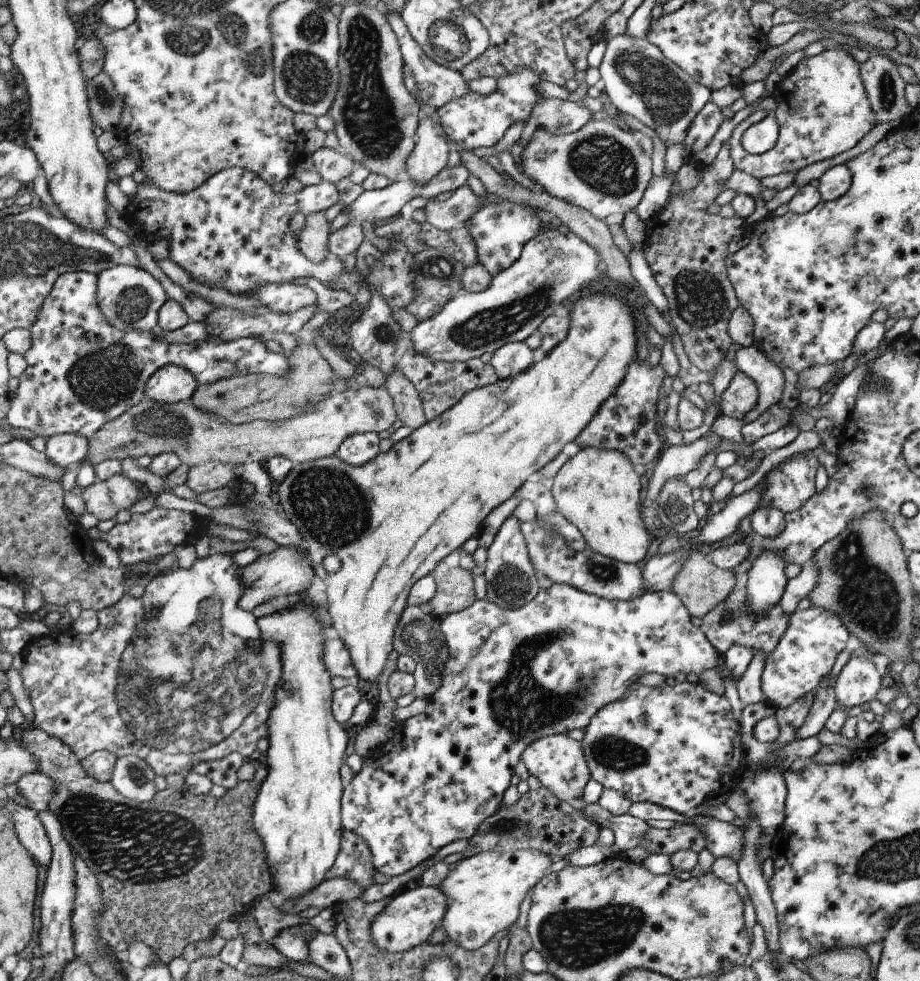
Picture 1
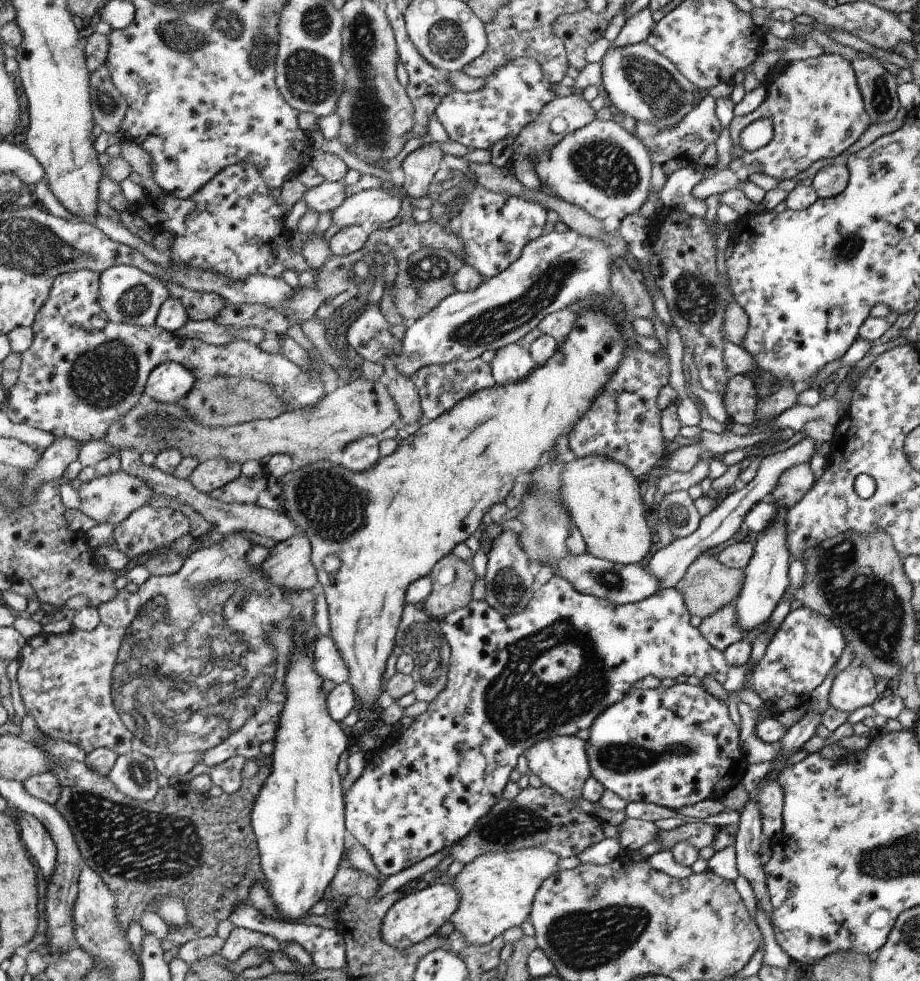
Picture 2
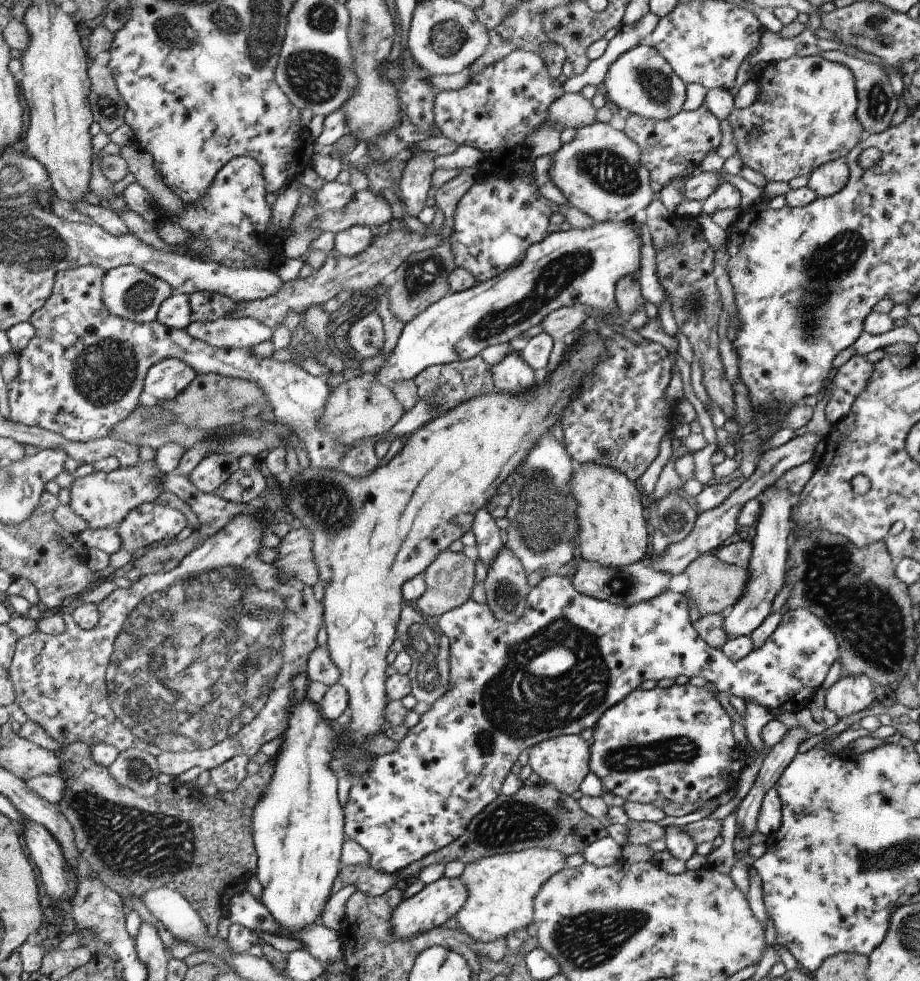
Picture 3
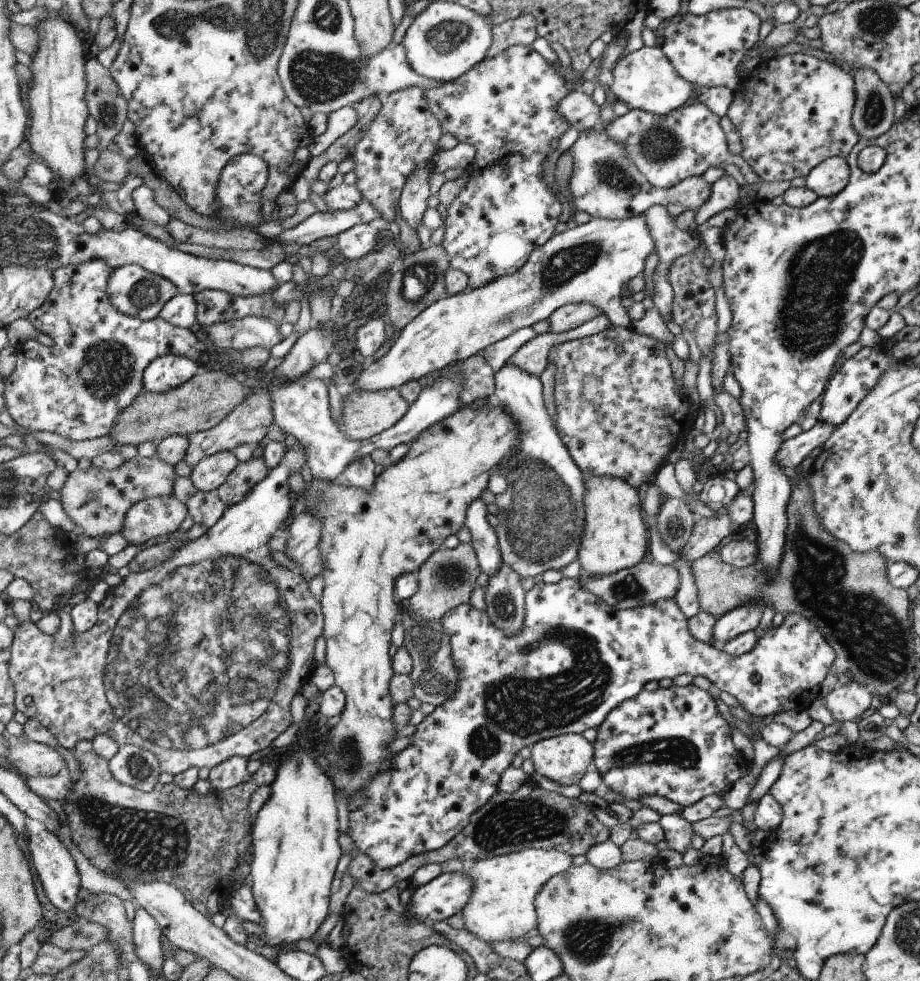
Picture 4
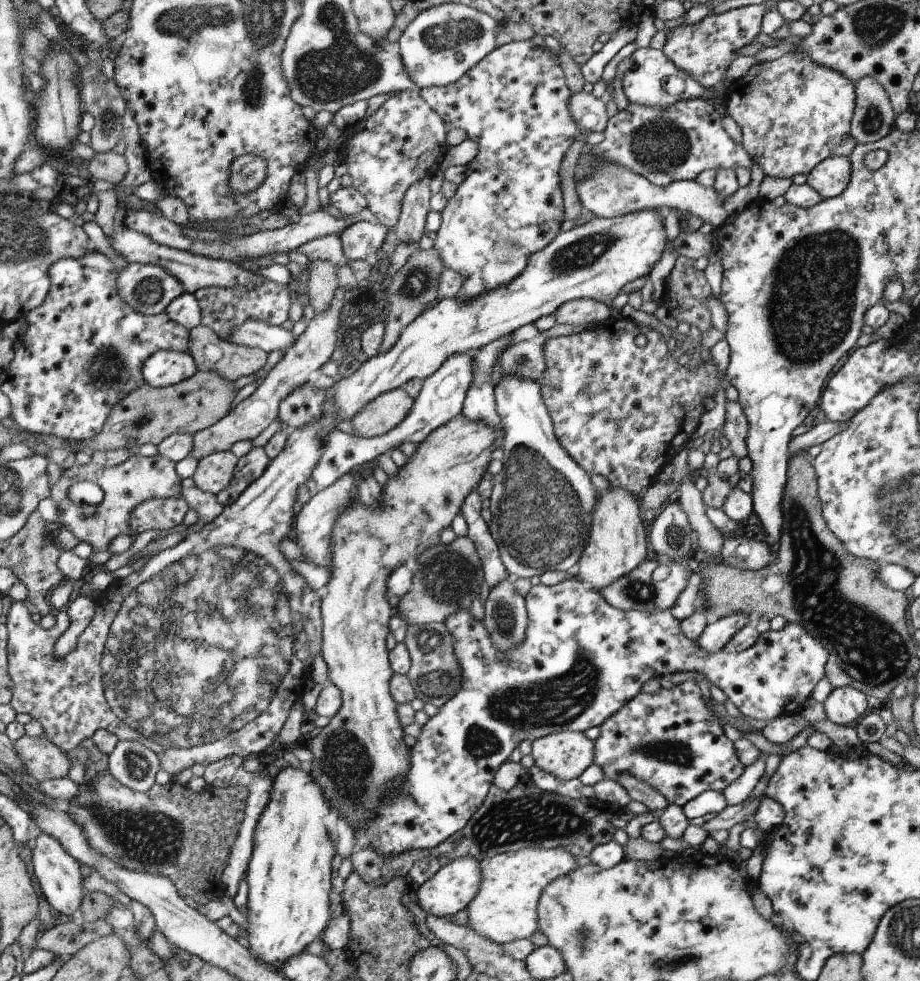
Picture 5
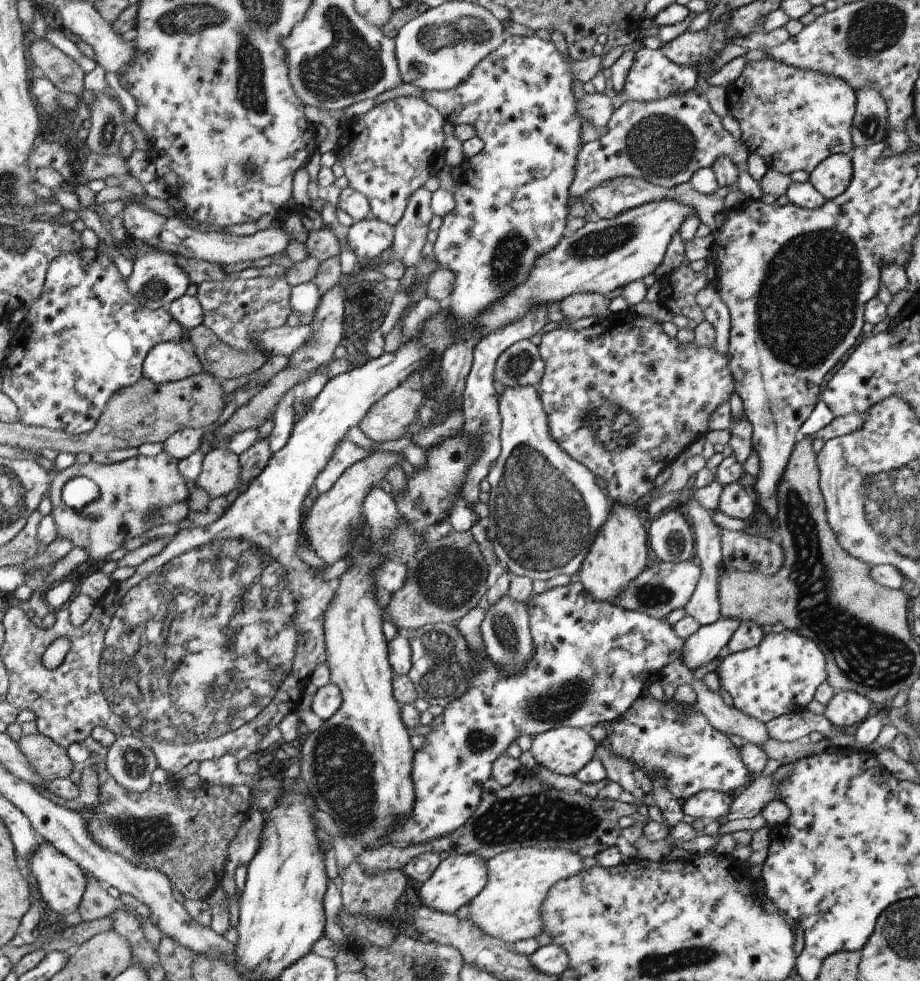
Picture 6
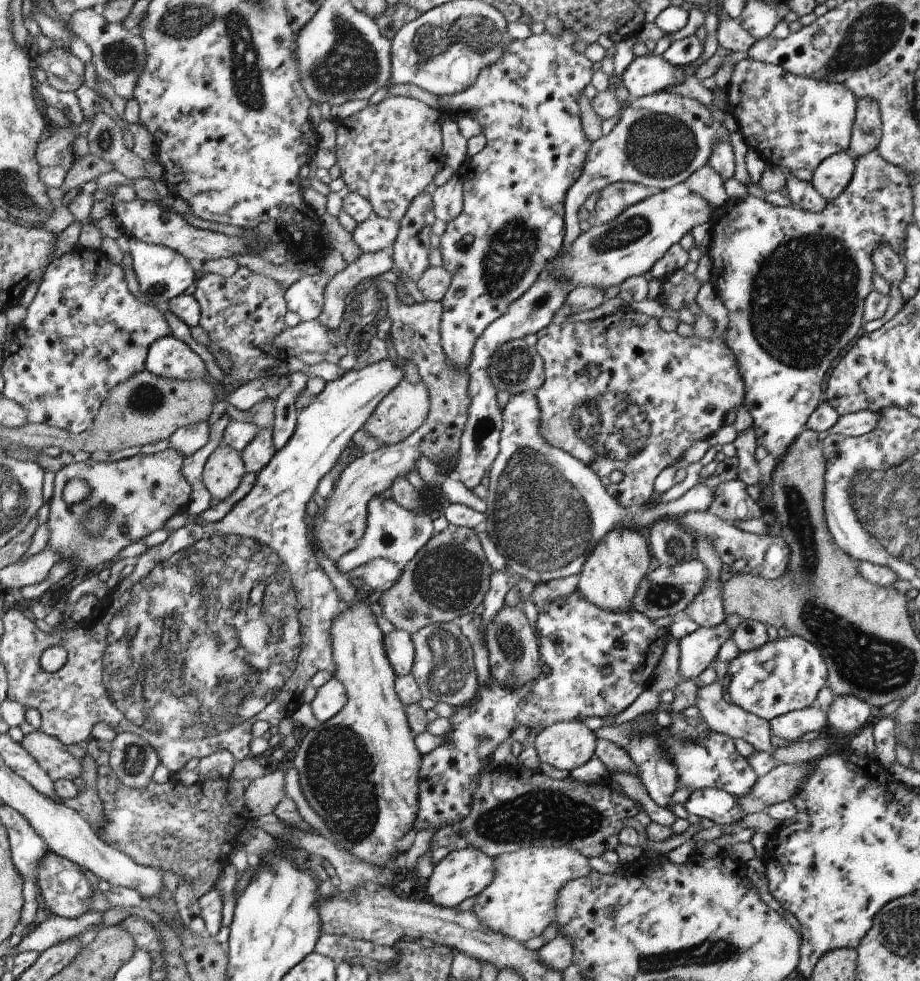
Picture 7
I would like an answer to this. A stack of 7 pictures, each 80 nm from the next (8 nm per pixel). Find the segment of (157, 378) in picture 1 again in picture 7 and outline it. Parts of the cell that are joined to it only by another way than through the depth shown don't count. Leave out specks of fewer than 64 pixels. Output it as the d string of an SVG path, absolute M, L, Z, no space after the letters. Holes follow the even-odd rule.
M173 336L158 339L148 351L145 370L163 379L209 379L206 364L184 342Z

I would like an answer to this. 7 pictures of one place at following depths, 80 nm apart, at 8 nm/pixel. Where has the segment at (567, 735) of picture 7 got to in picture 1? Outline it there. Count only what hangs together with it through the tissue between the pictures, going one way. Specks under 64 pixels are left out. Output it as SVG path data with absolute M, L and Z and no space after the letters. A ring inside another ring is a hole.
M555 734L542 737L525 748L521 758L524 766L532 776L536 776L542 783L542 787L550 789L556 798L562 802L568 802L570 806L582 810L582 798L584 787L590 780L590 769L588 761L585 758L584 745L580 741L565 734Z

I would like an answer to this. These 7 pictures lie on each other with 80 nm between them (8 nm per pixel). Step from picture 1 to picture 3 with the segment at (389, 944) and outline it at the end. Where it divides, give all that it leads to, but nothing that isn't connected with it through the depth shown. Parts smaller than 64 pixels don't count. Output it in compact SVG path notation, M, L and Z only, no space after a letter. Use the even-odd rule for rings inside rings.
M442 877L434 883L427 884L411 898L403 899L392 911L389 921L392 925L390 931L393 938L409 941L421 933L442 927L448 918L455 916L465 906L466 899L468 899L468 889L458 877Z

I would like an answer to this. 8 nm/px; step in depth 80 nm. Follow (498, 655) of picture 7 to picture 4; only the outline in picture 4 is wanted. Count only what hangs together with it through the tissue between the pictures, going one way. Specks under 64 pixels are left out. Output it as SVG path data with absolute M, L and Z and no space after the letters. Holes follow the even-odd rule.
M503 560L500 568L489 578L488 585L485 588L486 612L489 613L489 620L493 621L508 636L519 633L525 617L526 591L521 580L521 576L513 567Z

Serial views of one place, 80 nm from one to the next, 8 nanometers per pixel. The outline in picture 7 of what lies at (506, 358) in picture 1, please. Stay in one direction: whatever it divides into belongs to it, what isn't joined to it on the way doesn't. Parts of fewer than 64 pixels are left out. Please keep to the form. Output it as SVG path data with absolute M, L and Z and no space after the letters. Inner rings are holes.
M524 391L510 396L501 411L503 425L499 438L499 453L489 470L489 493L484 498L488 508L485 513L487 534L500 556L506 559L508 570L534 584L579 575L593 548L598 546L614 527L626 525L647 530L654 521L664 517L676 517L678 514L684 515L692 511L709 511L714 500L714 488L698 483L677 500L666 504L652 502L645 506L646 510L640 516L632 515L618 504L593 469L565 450L548 444L542 436L542 416L536 393Z

